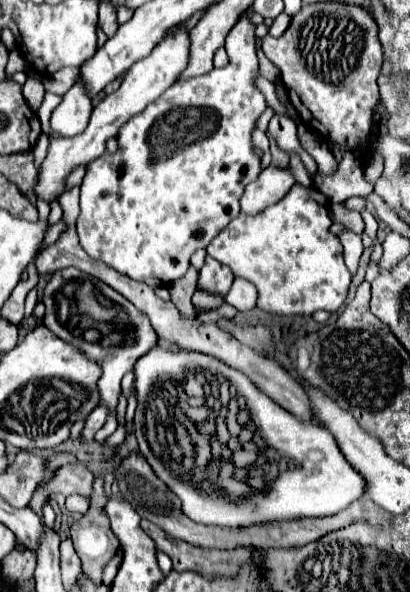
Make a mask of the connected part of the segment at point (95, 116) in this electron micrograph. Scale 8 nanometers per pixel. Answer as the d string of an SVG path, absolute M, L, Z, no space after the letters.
M178 31L174 37L160 41L148 57L144 57L142 61L132 65L132 69L124 75L122 85L114 93L106 95L92 109L88 129L84 129L76 137L68 137L68 139L60 137L60 139L50 141L48 153L38 169L36 183L34 183L34 193L38 199L48 201L48 203L56 201L66 191L66 177L76 167L88 165L90 161L100 157L106 151L106 141L116 137L124 123L128 123L134 115L142 113L152 101L156 101L156 97L160 97L160 93L164 93L164 89L168 89L168 85L172 85L178 79L178 75L184 71L184 67L188 63L188 45L190 45L188 31Z

